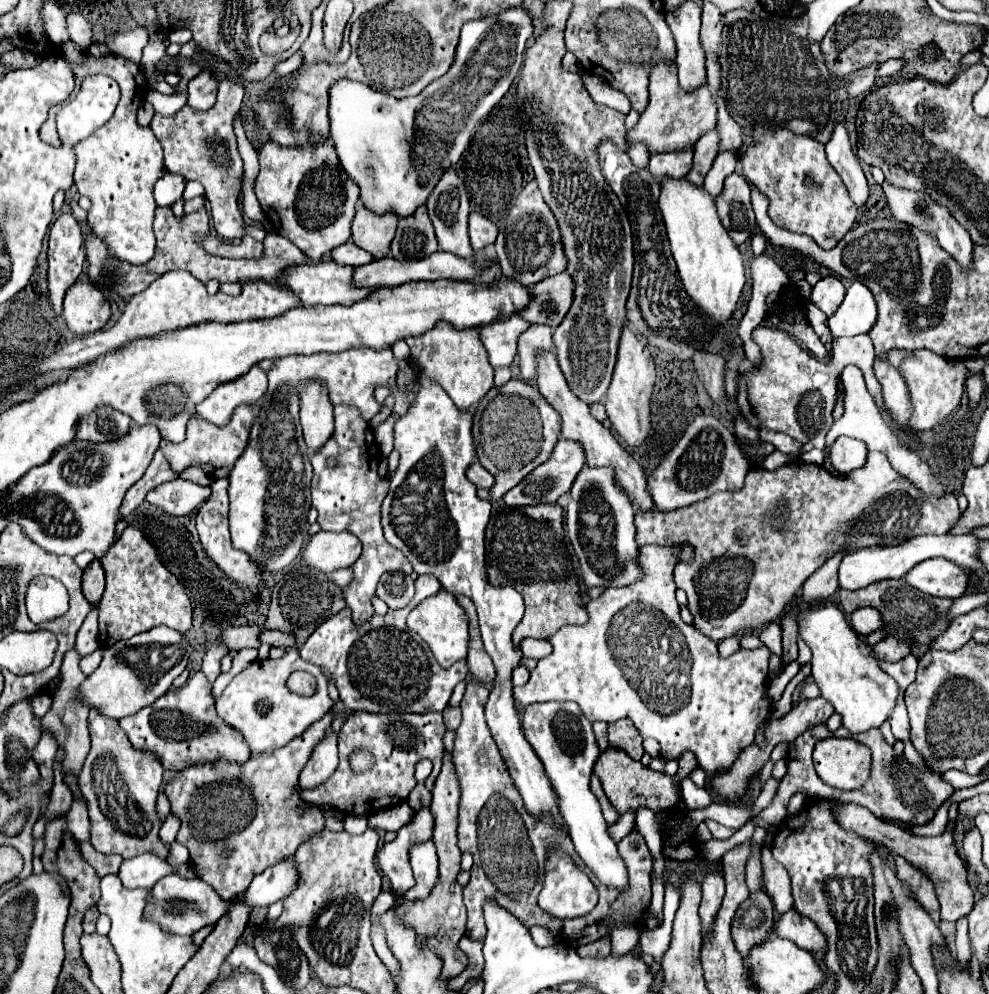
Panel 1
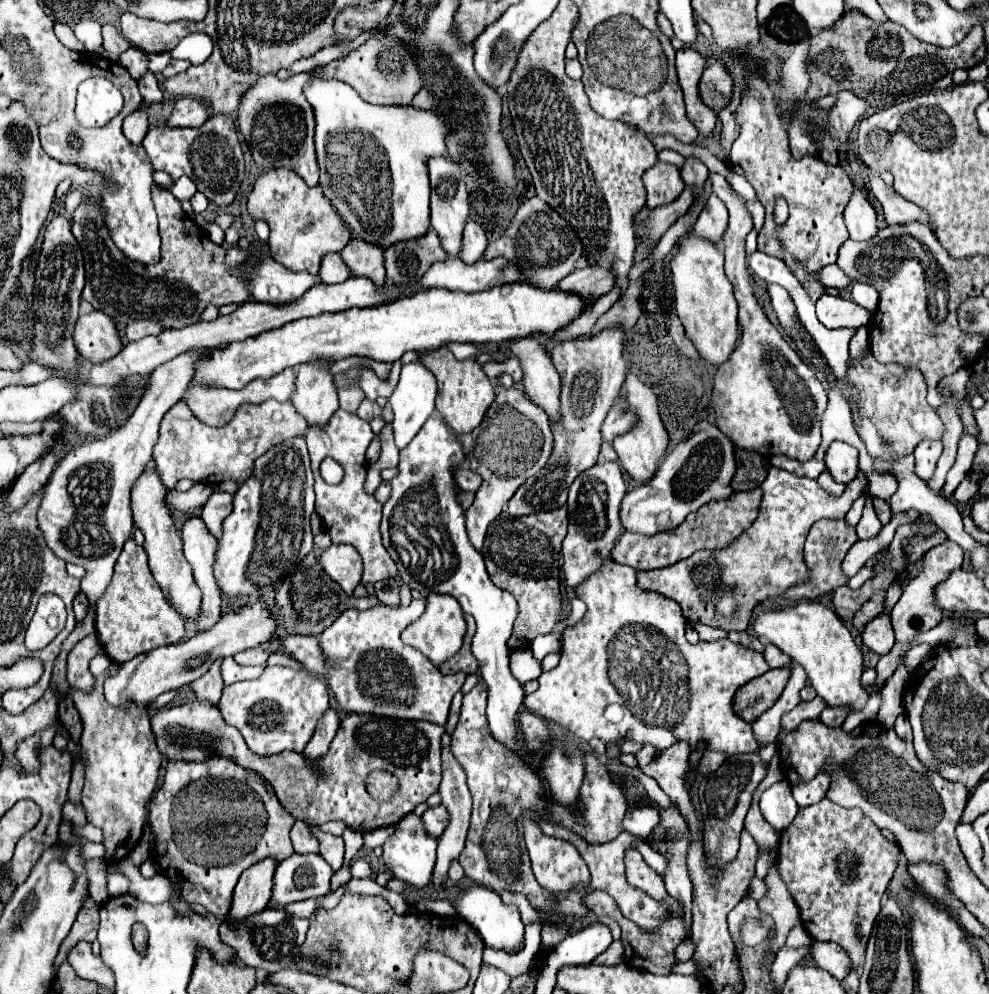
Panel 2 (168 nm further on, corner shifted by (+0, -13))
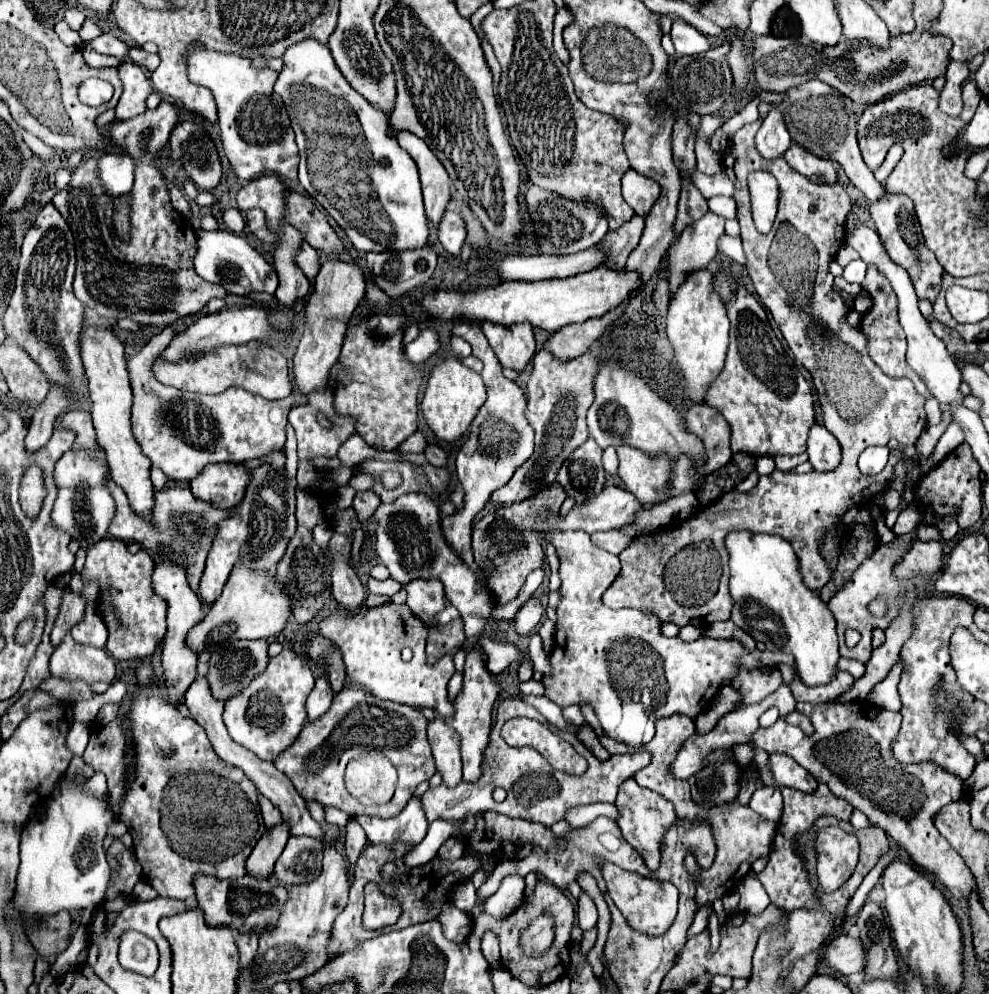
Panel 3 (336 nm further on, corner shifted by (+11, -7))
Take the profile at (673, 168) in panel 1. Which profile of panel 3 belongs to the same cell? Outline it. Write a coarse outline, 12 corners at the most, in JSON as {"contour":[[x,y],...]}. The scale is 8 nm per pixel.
{"contour":[[629,169],[623,197],[637,215],[659,199],[659,183]]}

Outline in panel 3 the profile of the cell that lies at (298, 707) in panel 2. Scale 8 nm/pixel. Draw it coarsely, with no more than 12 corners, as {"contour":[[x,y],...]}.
{"contour":[[291,649],[225,701],[229,735],[271,761],[305,725],[315,685]]}

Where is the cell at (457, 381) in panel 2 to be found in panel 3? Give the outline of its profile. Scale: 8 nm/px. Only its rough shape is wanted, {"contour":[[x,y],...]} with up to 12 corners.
{"contour":[[455,357],[429,375],[421,411],[457,441],[485,401],[481,375]]}

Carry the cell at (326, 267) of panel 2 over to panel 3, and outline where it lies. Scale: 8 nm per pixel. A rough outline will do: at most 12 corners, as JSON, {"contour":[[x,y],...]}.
{"contour":[[303,243],[297,265],[313,281],[321,267],[317,249]]}

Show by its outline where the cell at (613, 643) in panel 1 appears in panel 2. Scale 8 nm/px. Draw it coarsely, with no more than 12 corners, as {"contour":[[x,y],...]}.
{"contour":[[602,565],[524,699],[590,741],[758,751],[732,697],[770,669],[690,645],[680,605]]}

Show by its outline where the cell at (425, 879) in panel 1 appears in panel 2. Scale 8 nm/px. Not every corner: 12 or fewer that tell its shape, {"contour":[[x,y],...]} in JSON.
{"contour":[[410,813],[382,845],[396,877],[426,887],[438,839]]}

